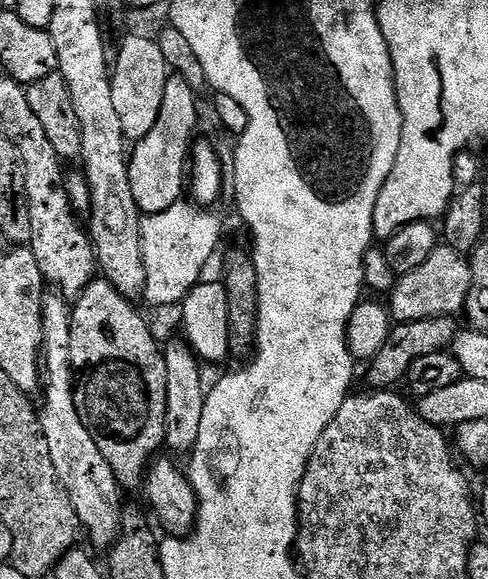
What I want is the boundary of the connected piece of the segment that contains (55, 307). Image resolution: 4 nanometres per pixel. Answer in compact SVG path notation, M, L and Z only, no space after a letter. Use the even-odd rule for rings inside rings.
M45 296L44 314L42 315L42 331L44 332L44 347L42 350L42 394L44 393L44 410L39 410L40 426L44 432L46 443L50 447L50 459L54 463L54 471L62 483L64 493L70 495L70 503L74 503L74 511L80 520L81 530L101 551L111 549L116 538L120 536L120 480L114 475L110 463L102 459L102 451L98 451L98 443L86 431L82 419L78 415L78 407L74 403L74 374L70 359L70 327L72 326L72 311L69 302L63 296Z

